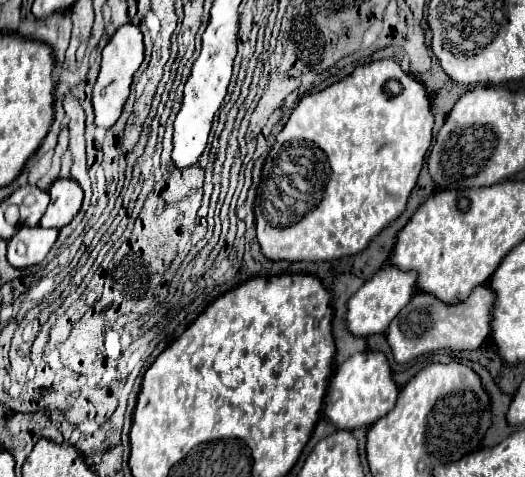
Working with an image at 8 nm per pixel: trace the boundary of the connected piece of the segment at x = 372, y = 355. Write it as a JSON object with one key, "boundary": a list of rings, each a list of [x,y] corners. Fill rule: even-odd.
{"boundary":[[[362,351],[346,359],[330,379],[324,397],[324,415],[336,429],[352,431],[356,427],[368,427],[394,409],[398,397],[398,385],[392,379],[388,361],[380,351]]]}

